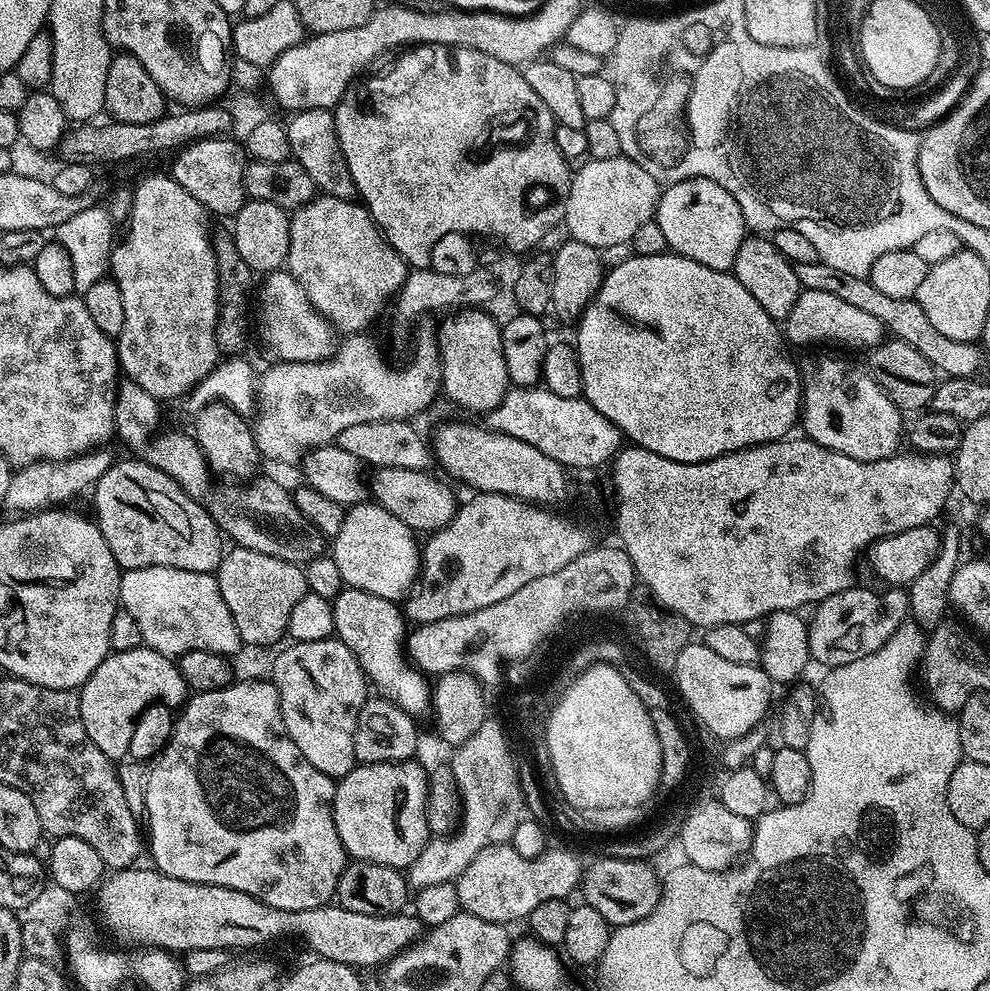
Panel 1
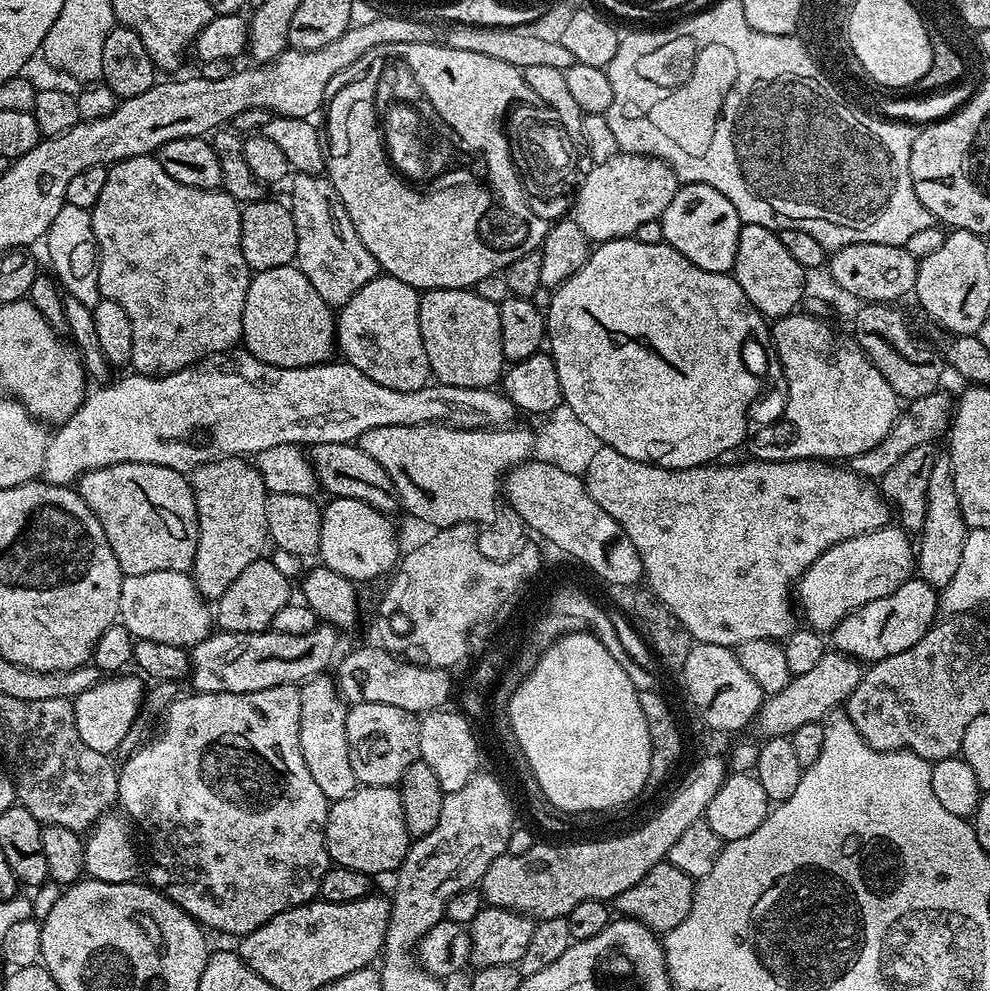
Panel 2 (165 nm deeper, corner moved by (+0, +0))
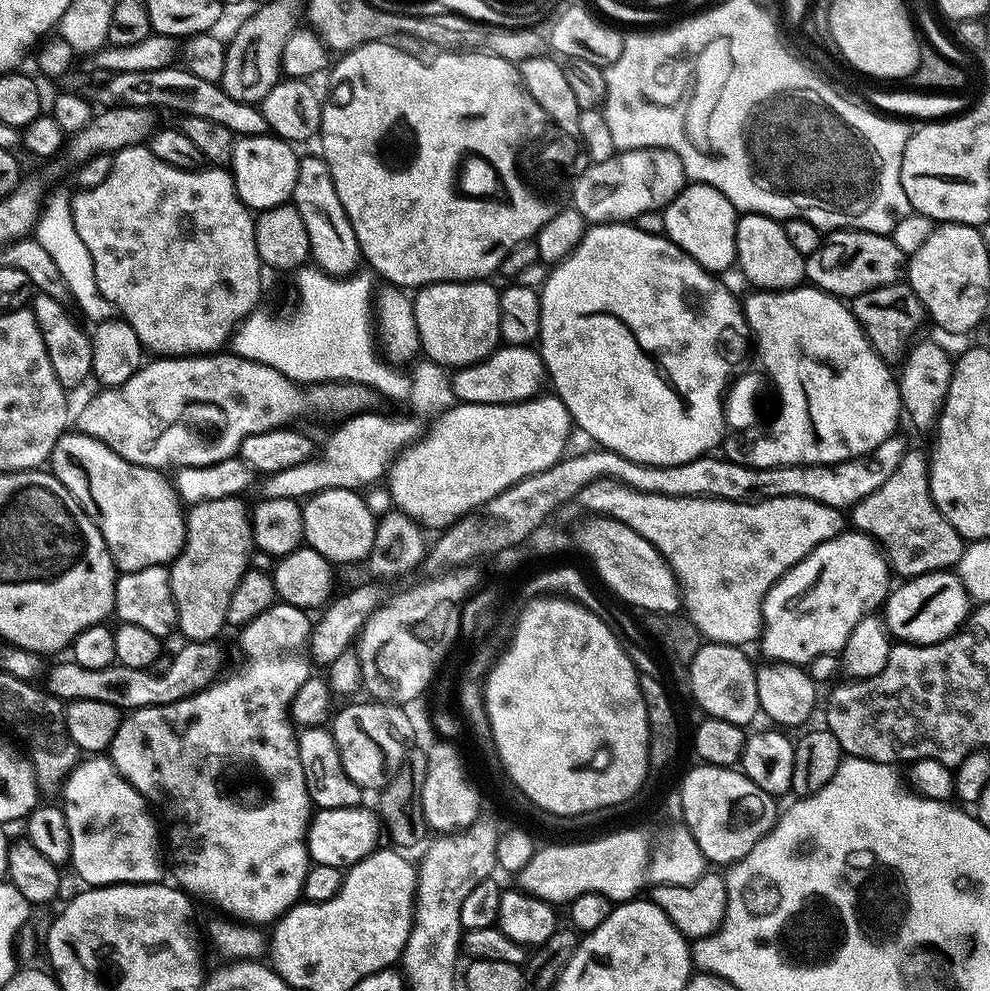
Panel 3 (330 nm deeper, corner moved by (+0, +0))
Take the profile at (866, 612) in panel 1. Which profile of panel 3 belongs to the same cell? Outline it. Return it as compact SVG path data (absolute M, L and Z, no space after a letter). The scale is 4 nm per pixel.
M955 571L927 572L900 582L882 605L882 619L897 641L906 644L933 644L953 636L970 615L970 597Z

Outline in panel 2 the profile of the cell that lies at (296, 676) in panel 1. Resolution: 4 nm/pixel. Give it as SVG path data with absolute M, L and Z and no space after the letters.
M317 674L310 677L309 680L305 680L303 684L299 685L299 689L300 701L302 702L302 714L300 715L302 758L306 758L306 766L314 778L314 783L322 790L322 794L326 794L329 801L341 800L348 797L358 787L354 778L354 769L350 766L350 754L346 742L346 718L348 717L349 705L340 695L337 681L328 674Z

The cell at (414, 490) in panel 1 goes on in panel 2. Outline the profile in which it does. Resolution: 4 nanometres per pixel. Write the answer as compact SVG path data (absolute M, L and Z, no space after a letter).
M320 443L310 450L312 468L316 472L317 483L330 492L331 497L354 498L366 502L372 508L385 514L392 514L395 508L401 507L400 498L396 494L396 487L386 470L374 461L370 455L362 451L355 443Z

